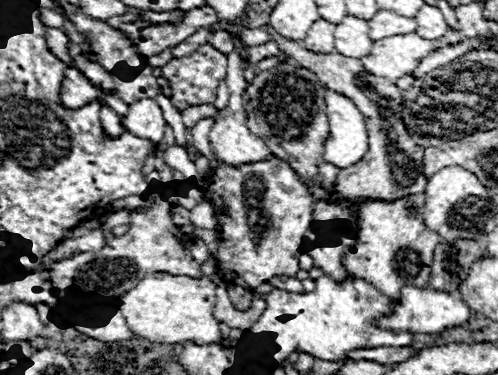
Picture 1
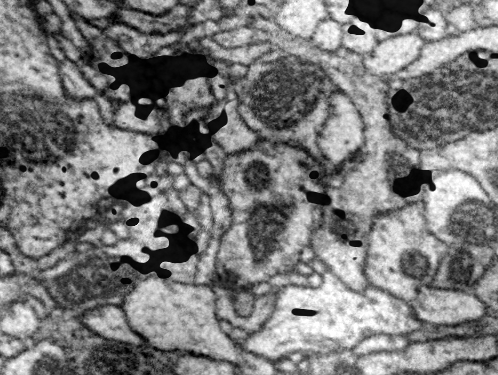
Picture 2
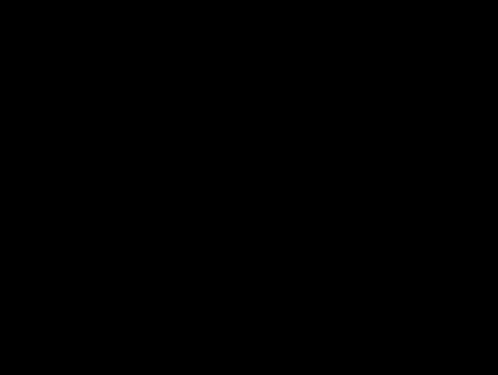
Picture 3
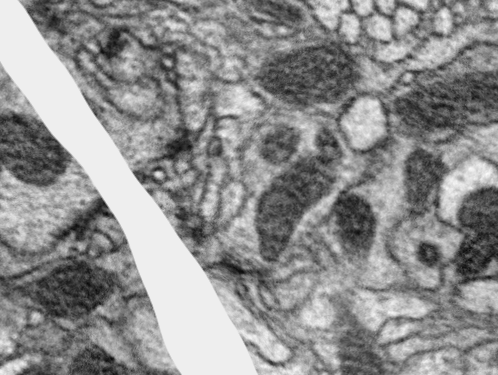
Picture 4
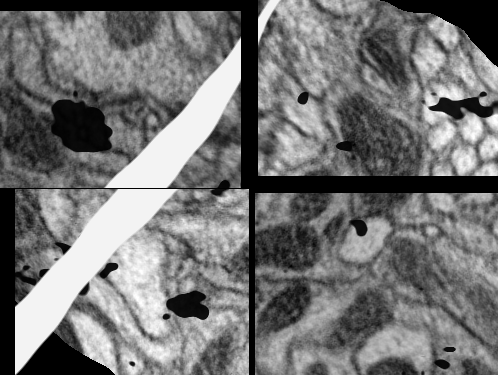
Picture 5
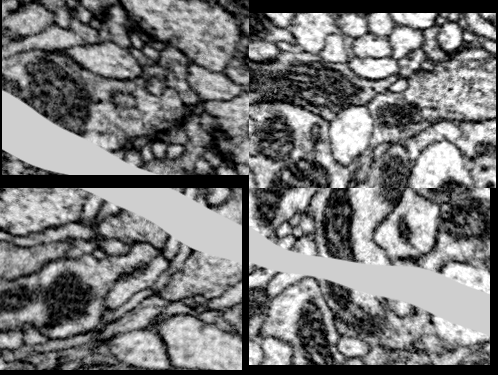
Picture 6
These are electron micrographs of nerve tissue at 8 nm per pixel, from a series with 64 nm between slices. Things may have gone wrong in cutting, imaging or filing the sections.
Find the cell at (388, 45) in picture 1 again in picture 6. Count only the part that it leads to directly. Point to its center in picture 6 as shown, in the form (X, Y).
(374, 69)

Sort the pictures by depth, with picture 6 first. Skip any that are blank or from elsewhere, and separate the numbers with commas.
6, 5, 4, 2, 1

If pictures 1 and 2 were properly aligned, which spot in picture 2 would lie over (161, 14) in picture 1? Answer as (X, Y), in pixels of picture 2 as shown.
(154, 15)

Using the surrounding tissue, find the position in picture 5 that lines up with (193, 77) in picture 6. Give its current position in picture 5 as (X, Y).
(280, 83)

